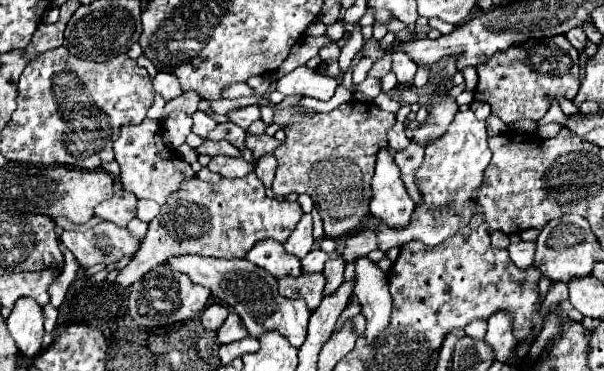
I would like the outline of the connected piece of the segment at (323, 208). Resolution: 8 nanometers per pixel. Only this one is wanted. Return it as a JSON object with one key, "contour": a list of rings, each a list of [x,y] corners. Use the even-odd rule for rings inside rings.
{"contour":[[[243,97],[235,101],[219,99],[213,101],[211,107],[219,115],[229,115],[241,105],[257,103],[263,103],[274,110],[275,123],[287,125],[287,139],[273,153],[279,161],[277,175],[273,181],[273,193],[277,197],[287,193],[311,195],[315,209],[323,219],[325,235],[331,239],[339,239],[345,233],[353,231],[369,215],[375,157],[379,149],[387,147],[387,129],[395,123],[395,115],[379,109],[375,103],[361,101],[349,101],[339,105],[331,113],[317,113],[311,117],[299,113],[299,107],[278,110],[277,105],[262,97]]]}

